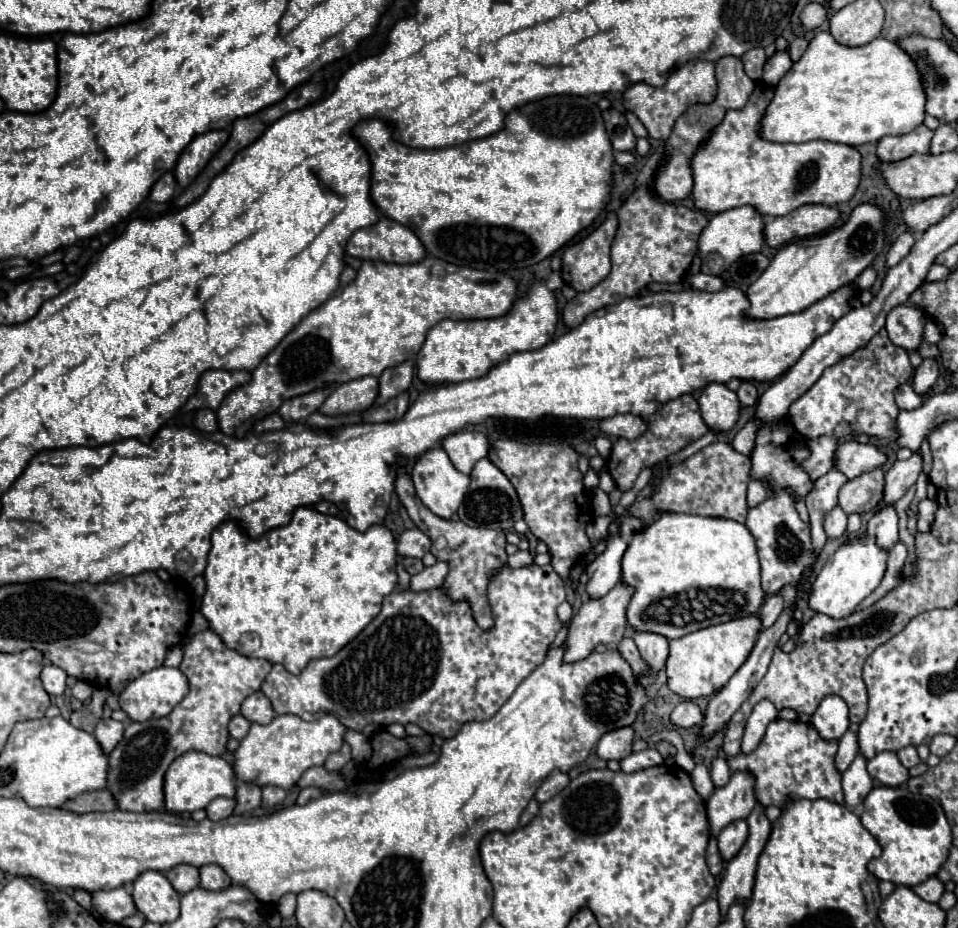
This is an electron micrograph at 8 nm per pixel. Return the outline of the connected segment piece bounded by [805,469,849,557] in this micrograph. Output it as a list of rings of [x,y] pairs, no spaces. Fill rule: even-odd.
[[[831,469],[827,475],[815,481],[813,491],[805,497],[809,517],[811,517],[811,543],[813,543],[813,553],[817,557],[821,555],[827,541],[827,535],[823,531],[823,517],[827,511],[831,511],[837,505],[837,493],[847,481],[849,479],[843,473]]]

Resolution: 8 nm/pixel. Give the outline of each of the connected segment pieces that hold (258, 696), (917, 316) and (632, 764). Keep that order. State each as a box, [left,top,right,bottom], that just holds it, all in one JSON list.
[[241,691,275,725],[885,305,927,351],[621,749,663,773]]

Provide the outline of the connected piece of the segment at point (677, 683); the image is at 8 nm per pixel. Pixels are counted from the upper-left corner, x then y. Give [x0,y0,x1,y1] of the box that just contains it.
[667,615,761,699]

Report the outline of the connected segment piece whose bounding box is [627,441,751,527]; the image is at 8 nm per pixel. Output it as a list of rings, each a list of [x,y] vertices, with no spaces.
[[[715,441],[679,465],[671,465],[669,473],[661,477],[661,483],[655,485],[655,481],[649,479],[647,487],[639,491],[637,499],[629,505],[627,515],[639,517],[643,527],[651,525],[651,521],[657,521],[661,513],[693,513],[745,523],[749,511],[745,501],[747,483],[751,481],[749,469],[751,461],[747,455],[737,453],[729,443]]]

